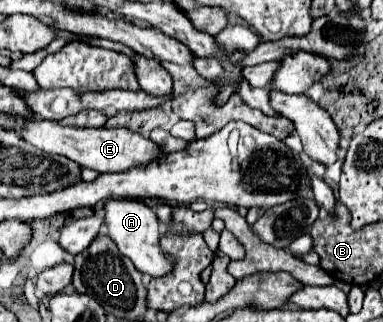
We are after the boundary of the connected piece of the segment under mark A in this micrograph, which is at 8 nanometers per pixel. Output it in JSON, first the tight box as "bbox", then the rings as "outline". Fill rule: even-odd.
{"bbox":[105,199,175,277],"outline":[[[119,199],[119,201],[107,201],[105,203],[105,227],[109,231],[109,237],[117,243],[119,251],[133,261],[133,265],[151,277],[163,277],[173,271],[175,263],[169,255],[163,253],[159,245],[159,219],[151,207],[147,207],[143,201],[135,199]]]}

